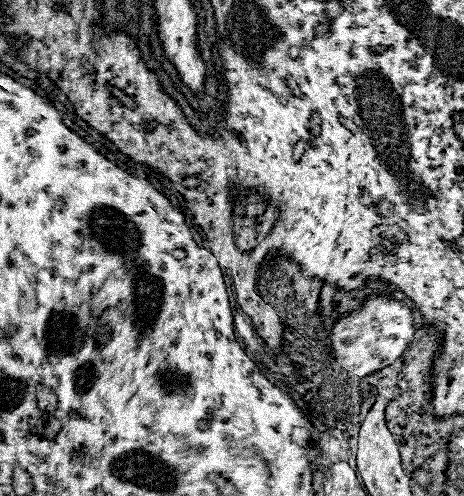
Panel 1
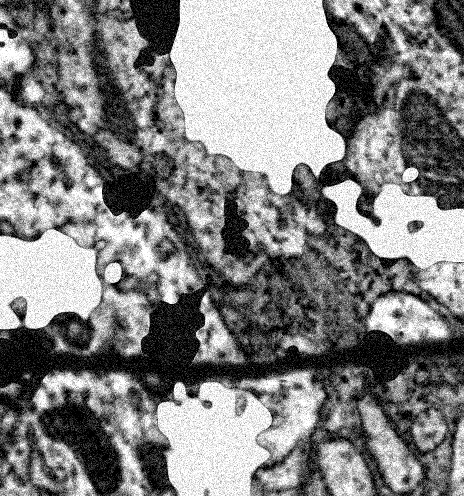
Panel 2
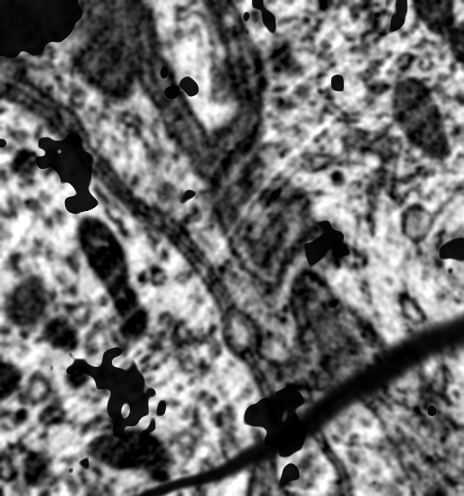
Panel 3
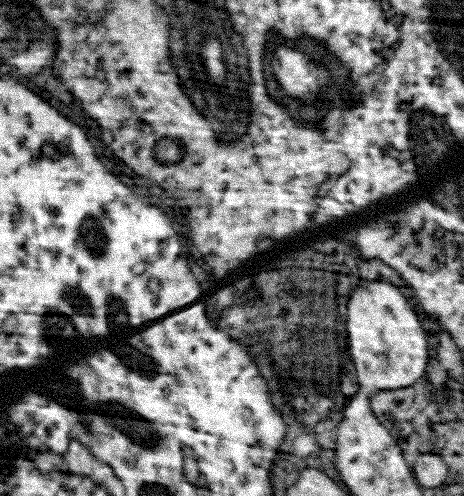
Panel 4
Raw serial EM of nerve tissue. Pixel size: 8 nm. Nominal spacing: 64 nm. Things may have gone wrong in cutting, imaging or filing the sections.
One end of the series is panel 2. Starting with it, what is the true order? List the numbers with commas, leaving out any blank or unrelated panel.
2, 4, 1, 3

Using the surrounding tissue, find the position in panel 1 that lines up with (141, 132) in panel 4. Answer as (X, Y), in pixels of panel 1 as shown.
(118, 106)

